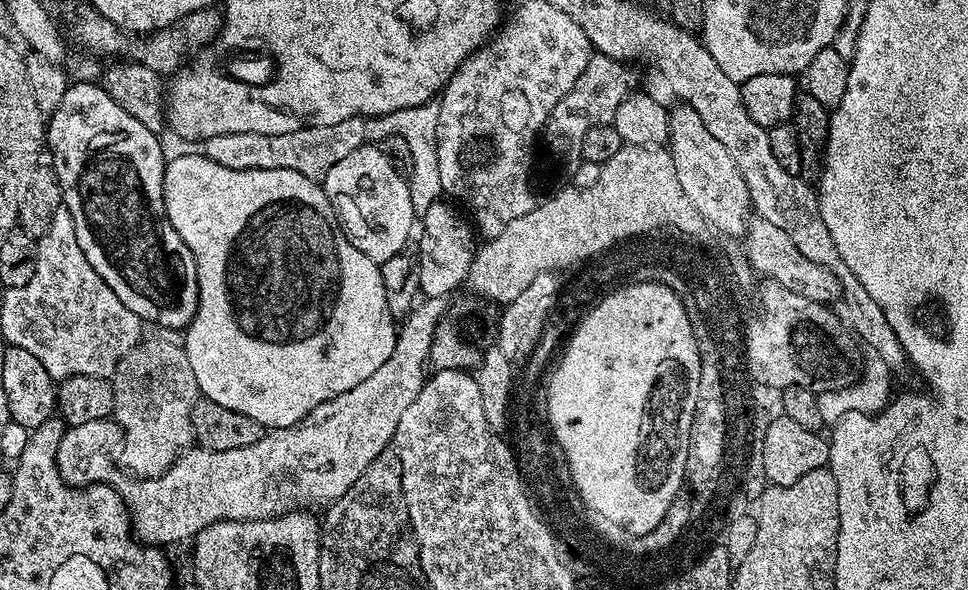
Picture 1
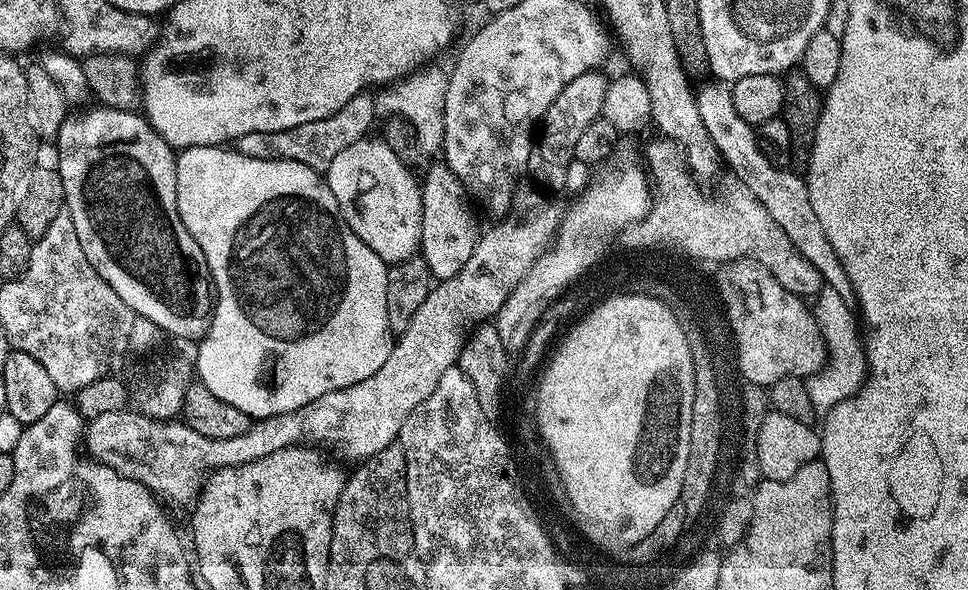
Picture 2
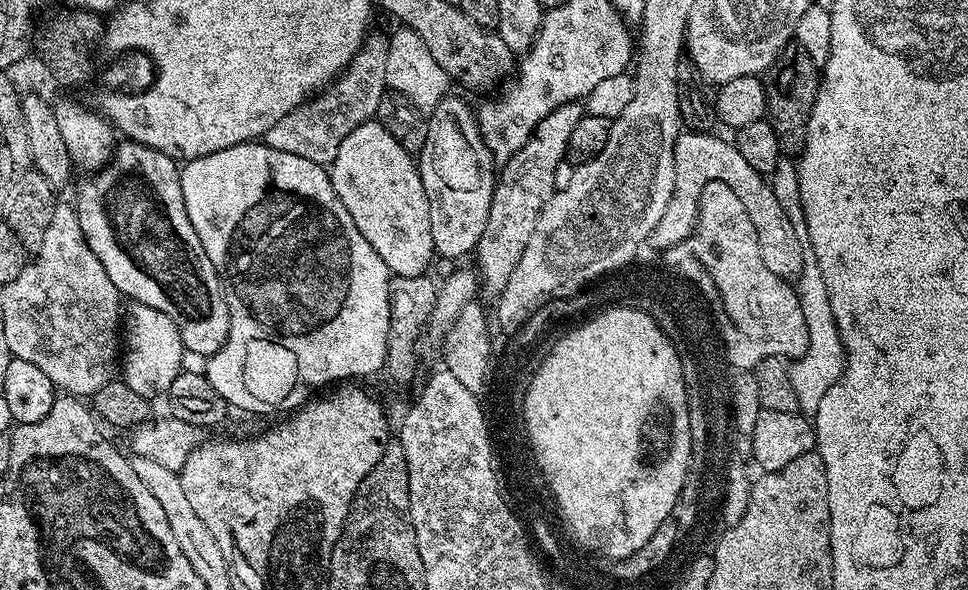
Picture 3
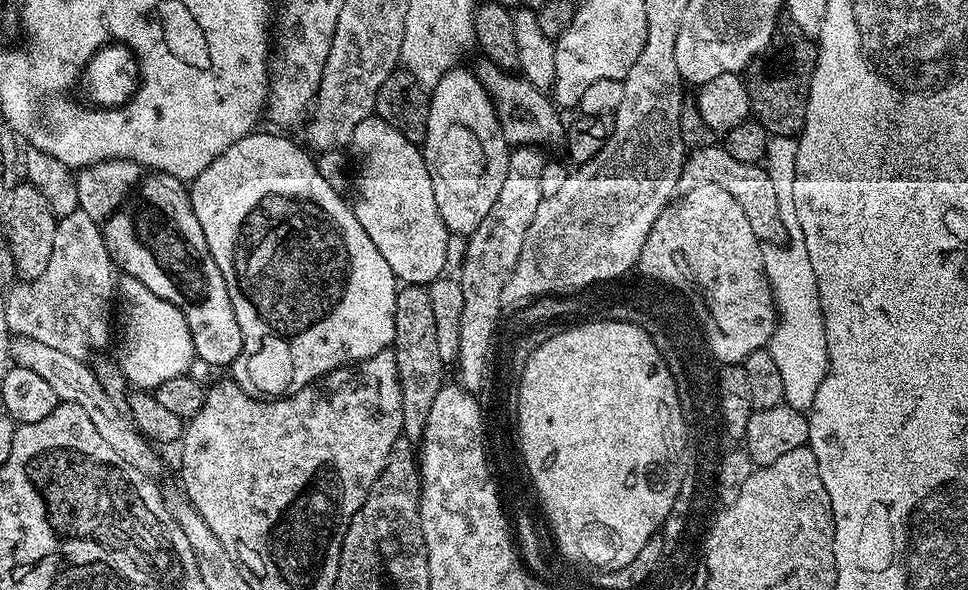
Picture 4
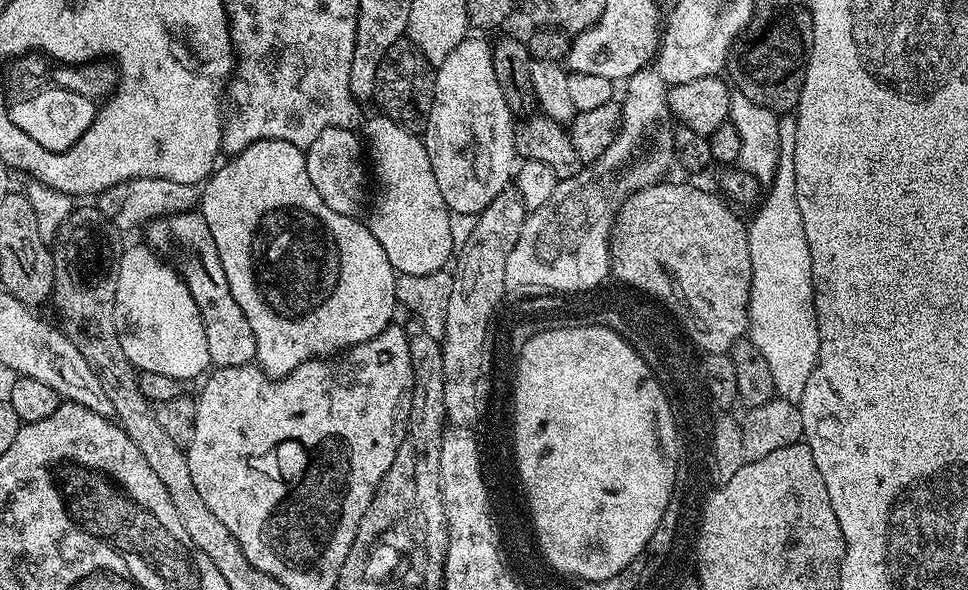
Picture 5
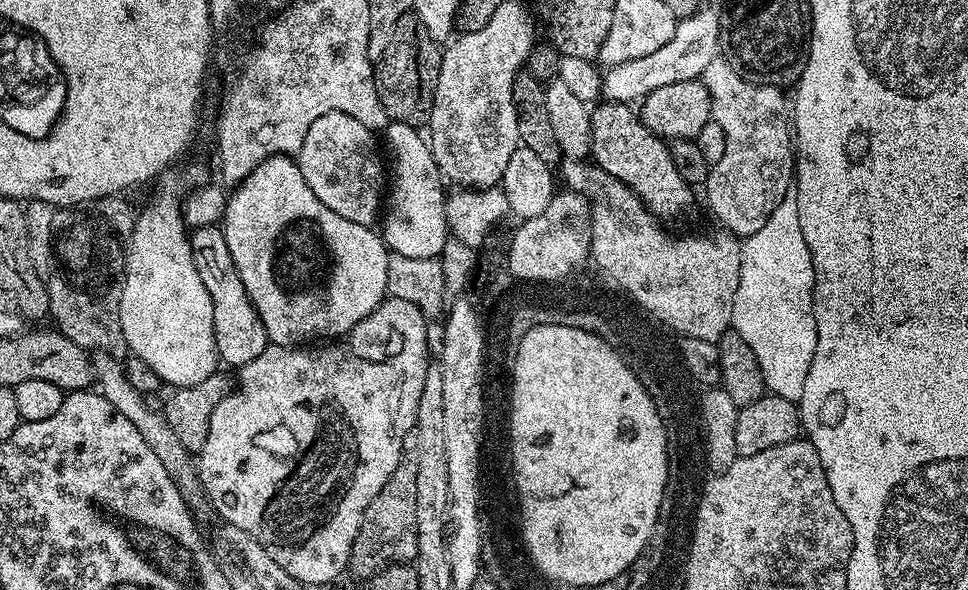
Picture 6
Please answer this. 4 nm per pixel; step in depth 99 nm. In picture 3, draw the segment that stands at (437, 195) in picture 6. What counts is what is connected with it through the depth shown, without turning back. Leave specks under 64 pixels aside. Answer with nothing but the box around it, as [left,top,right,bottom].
[330,118,436,276]

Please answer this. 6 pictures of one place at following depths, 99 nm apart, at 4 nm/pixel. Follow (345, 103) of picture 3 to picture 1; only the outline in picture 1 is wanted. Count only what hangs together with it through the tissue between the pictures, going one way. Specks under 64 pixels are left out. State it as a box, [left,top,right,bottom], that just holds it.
[203,116,368,181]

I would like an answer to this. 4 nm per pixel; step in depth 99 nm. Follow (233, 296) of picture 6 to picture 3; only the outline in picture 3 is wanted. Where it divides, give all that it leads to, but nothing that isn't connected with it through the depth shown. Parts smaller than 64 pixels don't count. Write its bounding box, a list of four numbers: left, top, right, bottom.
[74,139,230,358]

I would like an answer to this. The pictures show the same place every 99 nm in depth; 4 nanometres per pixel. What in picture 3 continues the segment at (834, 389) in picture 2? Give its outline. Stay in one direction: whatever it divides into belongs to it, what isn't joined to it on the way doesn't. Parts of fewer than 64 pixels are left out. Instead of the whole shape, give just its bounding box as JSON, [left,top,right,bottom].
[788,262,844,418]

